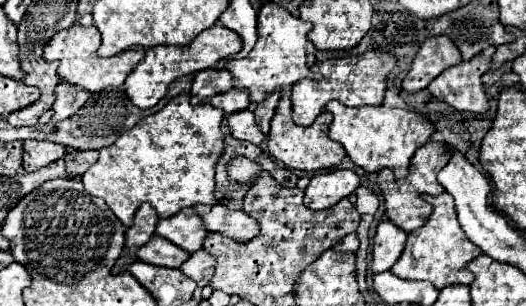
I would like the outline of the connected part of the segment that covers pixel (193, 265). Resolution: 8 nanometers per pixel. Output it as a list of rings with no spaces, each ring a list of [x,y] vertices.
[[[201,249],[195,255],[191,255],[187,263],[183,263],[181,271],[187,277],[191,277],[199,287],[205,287],[215,273],[215,259],[205,249]]]

